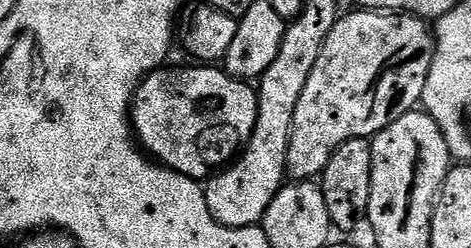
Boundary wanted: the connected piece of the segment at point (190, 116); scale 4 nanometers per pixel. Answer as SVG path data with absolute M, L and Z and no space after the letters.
M189 64L178 70L158 68L148 74L137 88L131 103L131 121L135 137L148 157L160 165L205 180L226 164L232 163L249 143L257 123L257 90L248 81L233 78L224 69L209 64Z

